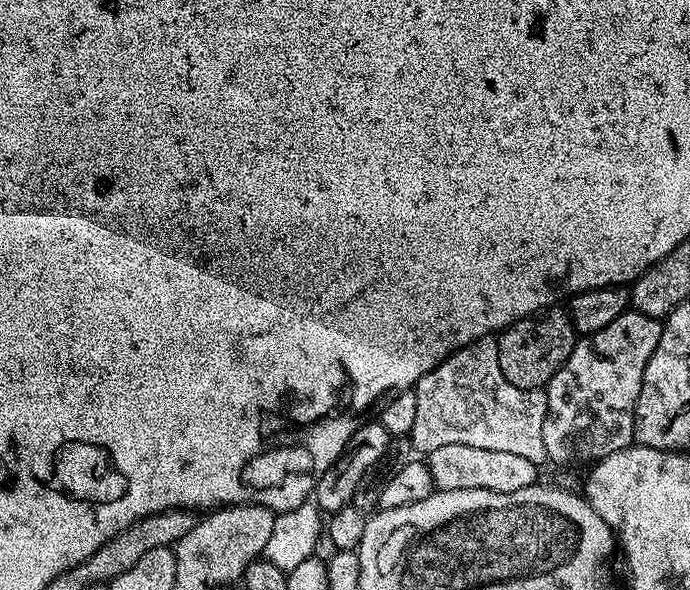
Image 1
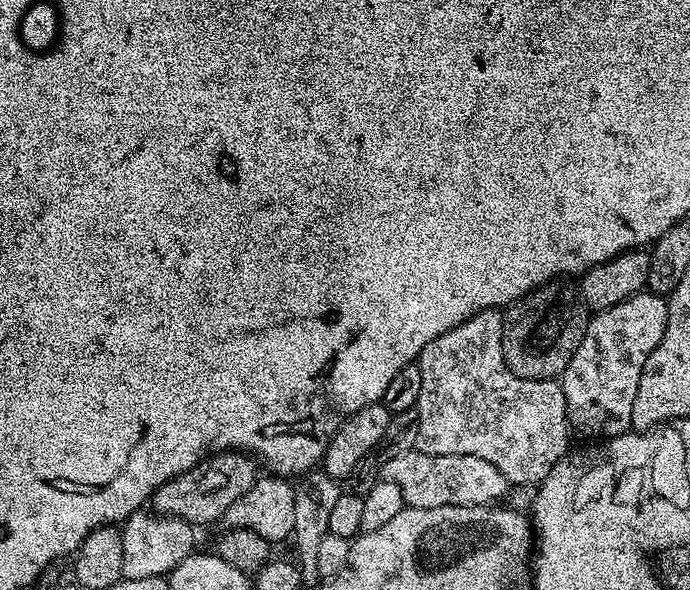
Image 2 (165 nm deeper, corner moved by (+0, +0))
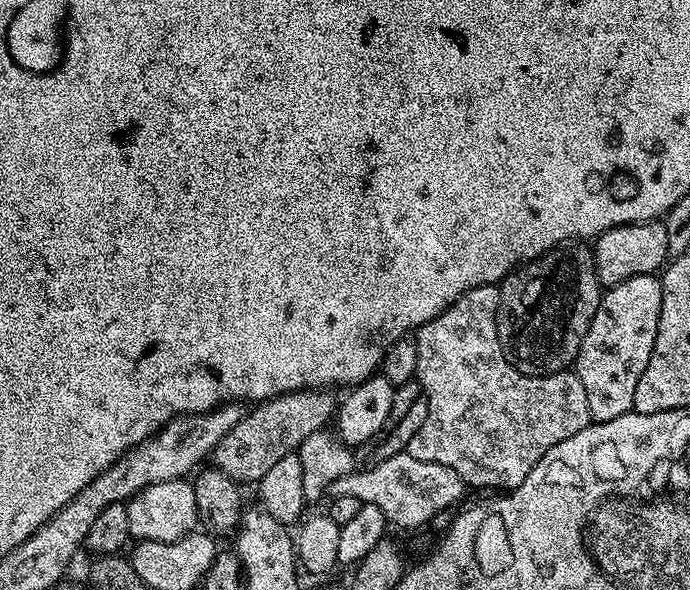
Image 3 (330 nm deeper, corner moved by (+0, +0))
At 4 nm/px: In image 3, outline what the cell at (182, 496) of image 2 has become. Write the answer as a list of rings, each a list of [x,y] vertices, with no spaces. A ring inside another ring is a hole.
[[[303,388],[301,392],[287,392],[273,400],[257,403],[253,407],[256,409],[245,411],[238,426],[218,442],[210,457],[211,463],[236,484],[255,485],[281,458],[293,455],[310,434],[325,427],[335,417],[338,400],[332,394],[319,388]]]

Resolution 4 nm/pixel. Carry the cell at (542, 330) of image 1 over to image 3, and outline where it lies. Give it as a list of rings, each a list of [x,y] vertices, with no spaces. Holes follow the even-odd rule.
[[[569,242],[558,248],[551,248],[536,260],[514,268],[509,276],[500,281],[500,305],[496,315],[498,338],[502,354],[514,370],[527,376],[549,376],[555,372],[571,369],[576,355],[590,330],[590,322],[600,305],[602,285],[596,277],[596,267],[591,247],[584,242]]]

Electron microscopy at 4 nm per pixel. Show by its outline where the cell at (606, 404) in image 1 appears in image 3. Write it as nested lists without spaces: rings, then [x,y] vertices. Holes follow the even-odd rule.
[[[655,275],[626,278],[626,282],[611,285],[601,295],[600,305],[590,322],[590,330],[576,355],[574,371],[586,390],[586,406],[595,423],[610,422],[634,409],[634,389],[650,354],[654,350],[654,338],[658,334],[658,314],[662,310],[662,286]]]

